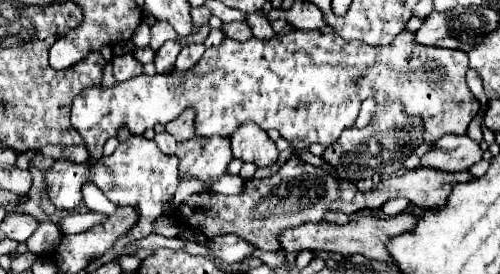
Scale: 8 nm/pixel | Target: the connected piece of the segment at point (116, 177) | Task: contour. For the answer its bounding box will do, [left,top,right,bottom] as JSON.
[88,136,182,252]

